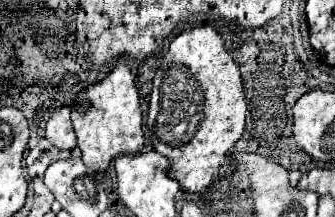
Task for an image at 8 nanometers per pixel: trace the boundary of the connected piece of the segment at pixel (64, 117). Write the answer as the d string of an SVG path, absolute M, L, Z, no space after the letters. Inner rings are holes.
M65 106L61 108L55 116L51 116L47 130L45 130L45 138L59 150L73 150L77 146L77 136L75 130L71 126L71 118L69 118L71 110Z

